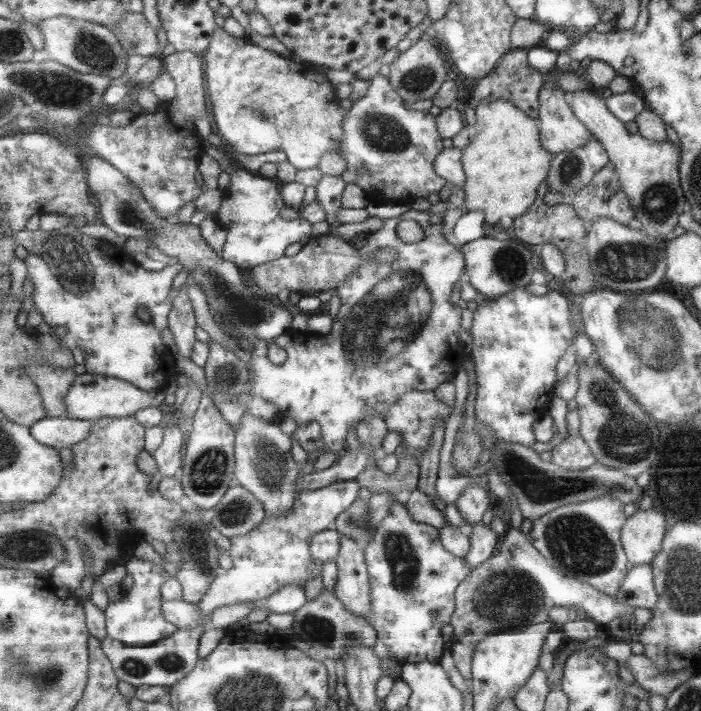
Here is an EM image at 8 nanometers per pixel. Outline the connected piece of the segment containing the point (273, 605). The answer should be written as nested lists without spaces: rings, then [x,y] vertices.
[[[287,584],[272,597],[258,601],[256,609],[268,610],[268,612],[278,614],[297,614],[300,609],[308,604],[308,594],[306,588],[299,584]]]

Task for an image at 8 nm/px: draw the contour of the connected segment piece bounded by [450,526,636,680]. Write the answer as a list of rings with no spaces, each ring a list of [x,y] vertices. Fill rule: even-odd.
[[[511,526],[498,540],[496,553],[483,564],[478,564],[460,584],[456,595],[456,608],[450,620],[453,636],[450,642],[455,665],[465,679],[473,678],[473,656],[478,641],[494,631],[508,627],[525,627],[550,620],[550,608],[558,605],[582,608],[587,617],[600,625],[607,625],[620,615],[635,614],[636,607],[620,604],[616,596],[608,596],[590,584],[571,578],[546,561],[534,547],[531,538]]]

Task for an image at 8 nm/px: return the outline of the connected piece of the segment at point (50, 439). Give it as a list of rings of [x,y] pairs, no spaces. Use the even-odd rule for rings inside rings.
[[[72,416],[46,417],[32,426],[32,433],[43,444],[63,451],[87,440],[92,435],[94,426],[90,419],[77,419]]]

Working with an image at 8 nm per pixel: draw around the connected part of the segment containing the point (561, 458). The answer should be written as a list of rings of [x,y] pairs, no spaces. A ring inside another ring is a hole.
[[[569,436],[550,450],[551,461],[566,470],[584,470],[597,462],[582,436]]]

